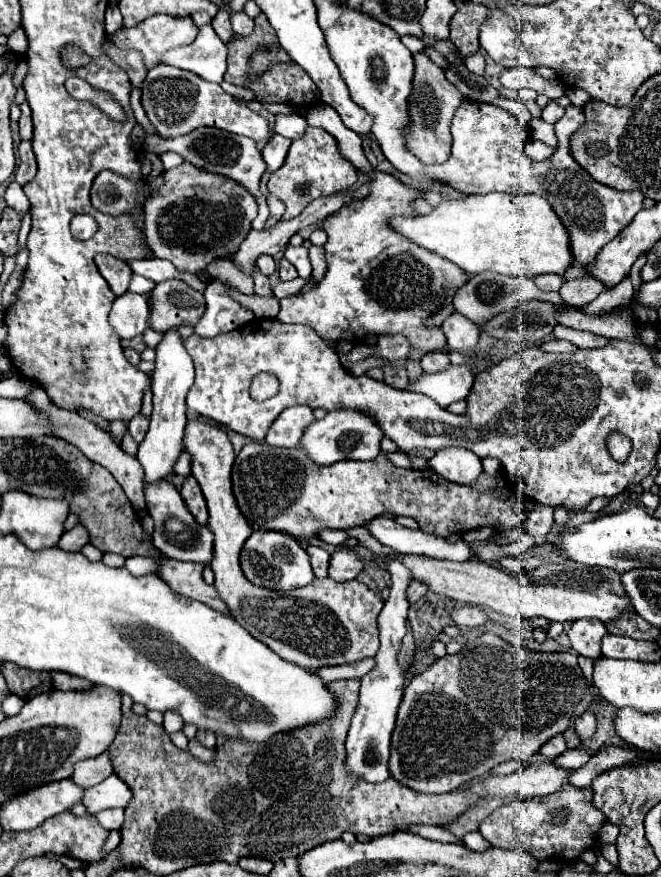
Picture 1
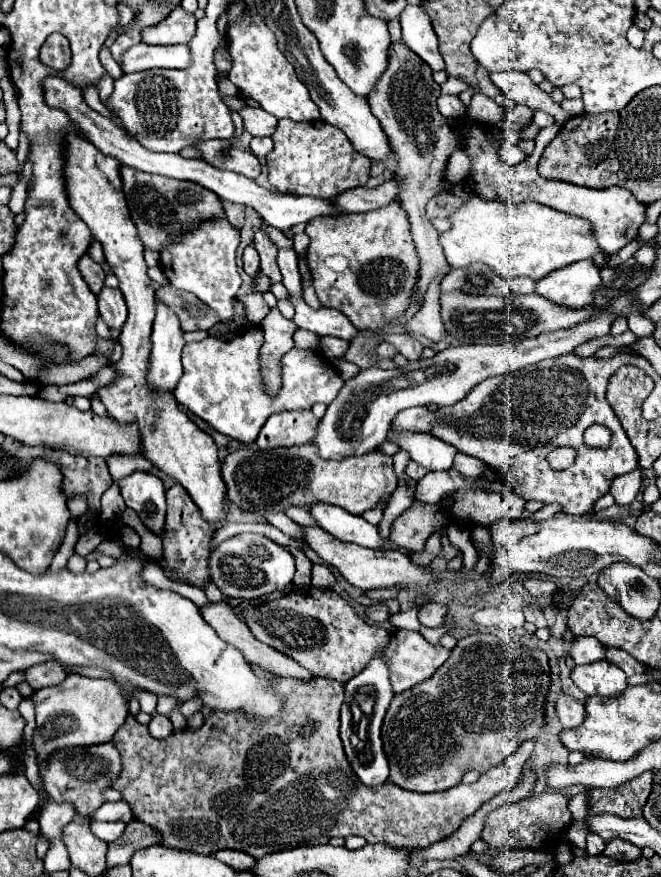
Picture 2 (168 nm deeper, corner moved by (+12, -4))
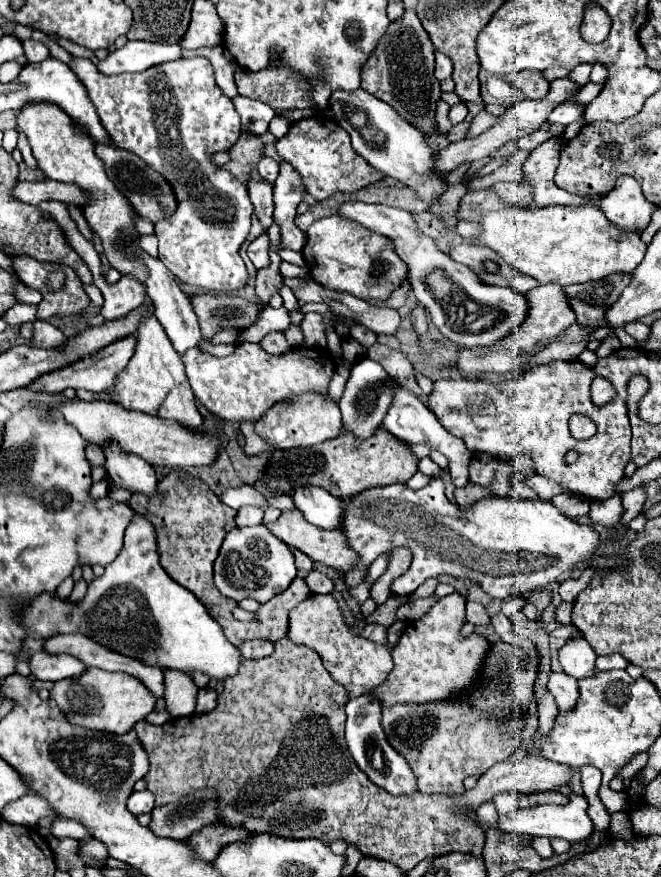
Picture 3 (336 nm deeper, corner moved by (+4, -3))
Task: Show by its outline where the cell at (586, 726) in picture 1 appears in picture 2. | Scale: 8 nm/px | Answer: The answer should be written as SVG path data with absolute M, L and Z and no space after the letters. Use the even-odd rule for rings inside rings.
M563 691L557 697L555 711L557 711L557 717L559 717L563 729L577 729L577 725L581 725L581 721L585 719L583 703L579 703L577 699L573 699L571 695L567 695Z

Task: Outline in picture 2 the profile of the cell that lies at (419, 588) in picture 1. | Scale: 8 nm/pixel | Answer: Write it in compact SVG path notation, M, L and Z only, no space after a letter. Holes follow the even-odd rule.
M375 603L375 605L371 605L371 607L365 611L365 617L371 619L371 621L383 623L385 619L389 619L389 611L387 611L387 607L385 607L383 603Z

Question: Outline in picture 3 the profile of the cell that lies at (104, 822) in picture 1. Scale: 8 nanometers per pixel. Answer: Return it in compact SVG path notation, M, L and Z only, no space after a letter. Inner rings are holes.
M143 790L143 792L133 792L133 794L129 796L129 800L127 800L127 810L129 810L131 814L135 814L135 816L139 816L139 814L149 814L149 812L155 808L153 802L155 802L155 796L153 796L151 792L147 792L147 790Z

